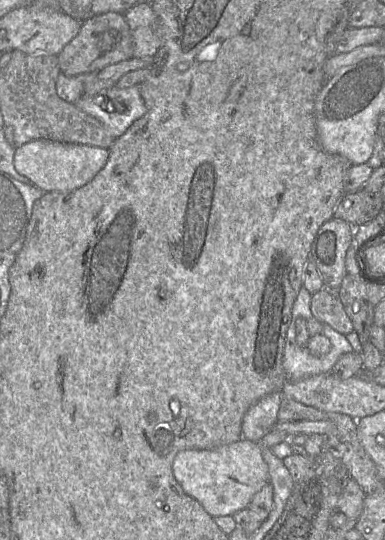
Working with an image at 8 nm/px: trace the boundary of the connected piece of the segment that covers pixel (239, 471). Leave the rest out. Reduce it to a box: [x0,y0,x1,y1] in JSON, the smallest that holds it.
[172,430,290,518]

